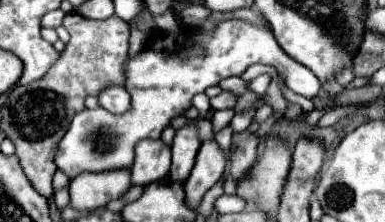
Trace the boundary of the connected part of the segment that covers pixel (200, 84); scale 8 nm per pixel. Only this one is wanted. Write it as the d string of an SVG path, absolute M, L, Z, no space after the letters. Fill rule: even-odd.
M229 19L229 21L219 21L215 25L213 31L203 29L203 25L199 23L197 27L185 31L185 33L165 33L159 31L155 33L147 45L135 55L129 57L125 63L125 87L131 95L131 109L121 113L121 115L113 115L103 107L97 109L83 109L81 113L77 113L71 121L69 131L65 133L65 137L59 143L57 155L55 155L55 165L59 171L63 171L67 177L75 177L79 173L101 173L101 171L113 171L113 169L131 169L133 165L133 149L135 143L141 139L159 139L163 129L171 125L171 119L175 119L177 115L183 115L189 107L191 101L197 93L203 93L207 87L211 85L219 85L219 81L233 77L233 75L241 75L249 65L255 63L263 63L263 65L273 65L277 67L279 75L283 77L283 81L287 83L287 87L307 99L317 97L319 93L319 81L313 73L309 73L307 67L299 65L297 61L293 61L289 55L283 53L283 49L277 45L271 29L267 25L253 25L241 19ZM191 49L203 49L203 55L189 59L187 53Z

